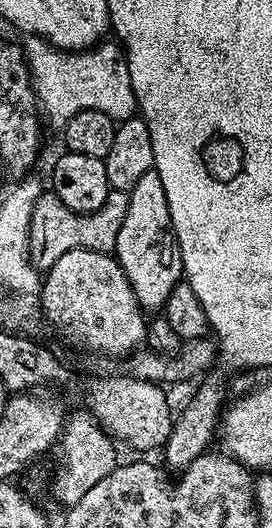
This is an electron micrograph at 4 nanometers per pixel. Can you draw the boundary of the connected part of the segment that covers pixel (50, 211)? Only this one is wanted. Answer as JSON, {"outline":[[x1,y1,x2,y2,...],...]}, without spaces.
{"outline":[[109,190,108,200,89,215,74,213,58,201,58,197,51,193,41,194,34,205,34,213,30,217,30,241,28,255,37,271,47,273,58,261,58,257,70,253,70,249,90,249,91,251,115,252,118,232,122,230,122,221,126,221,128,208,128,192]]}

